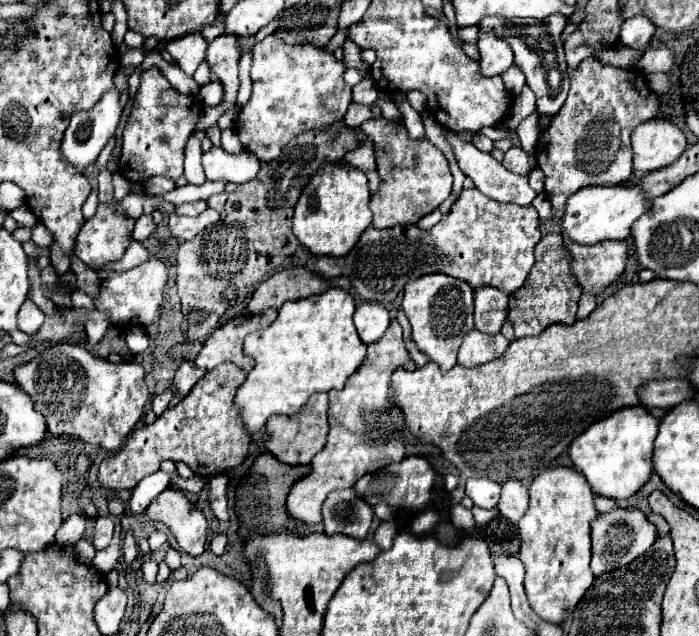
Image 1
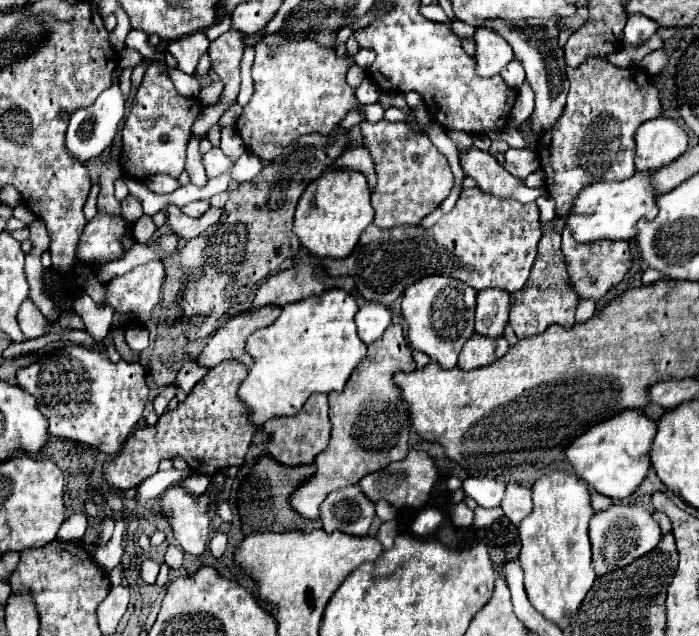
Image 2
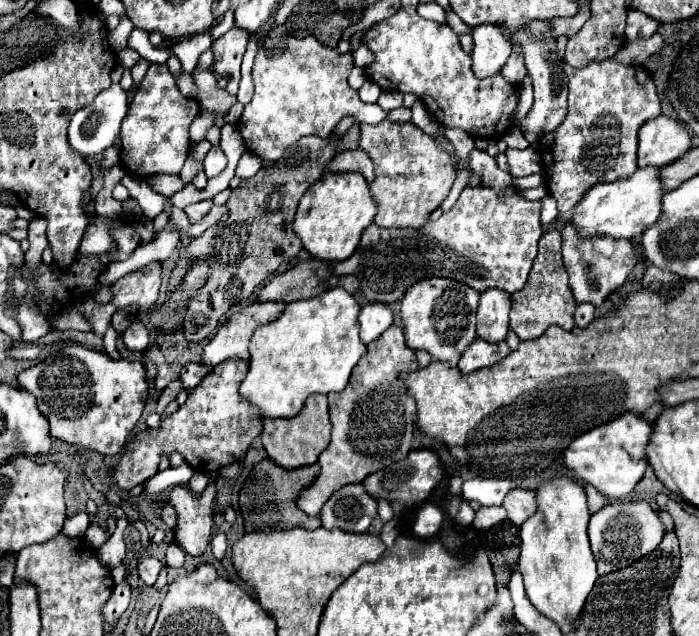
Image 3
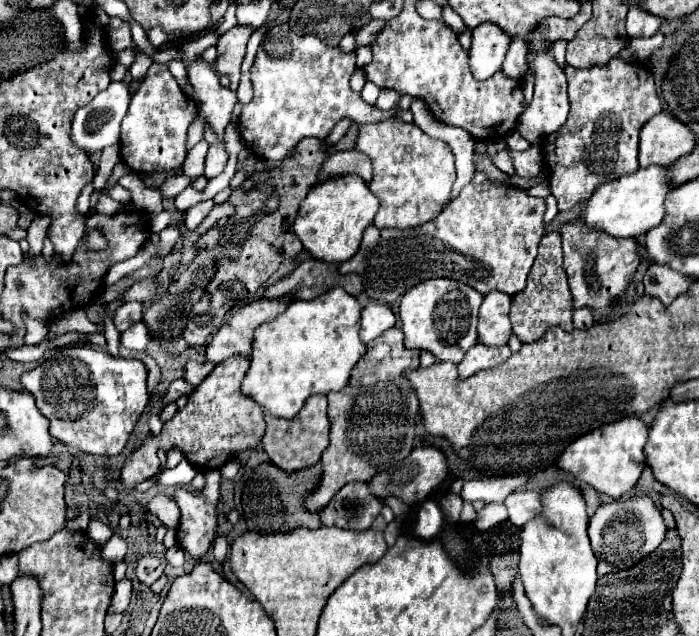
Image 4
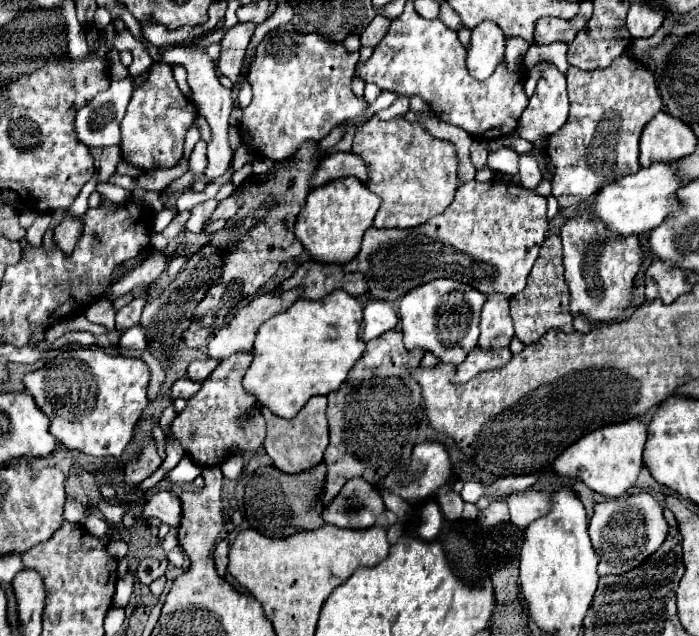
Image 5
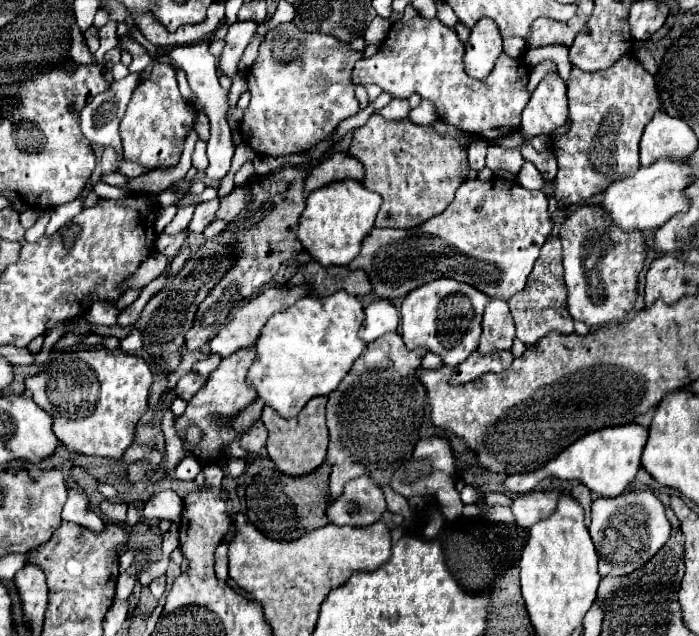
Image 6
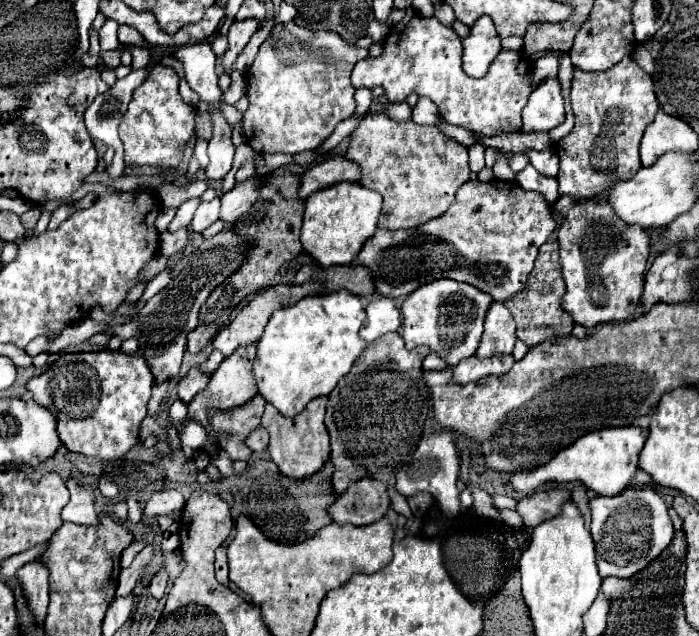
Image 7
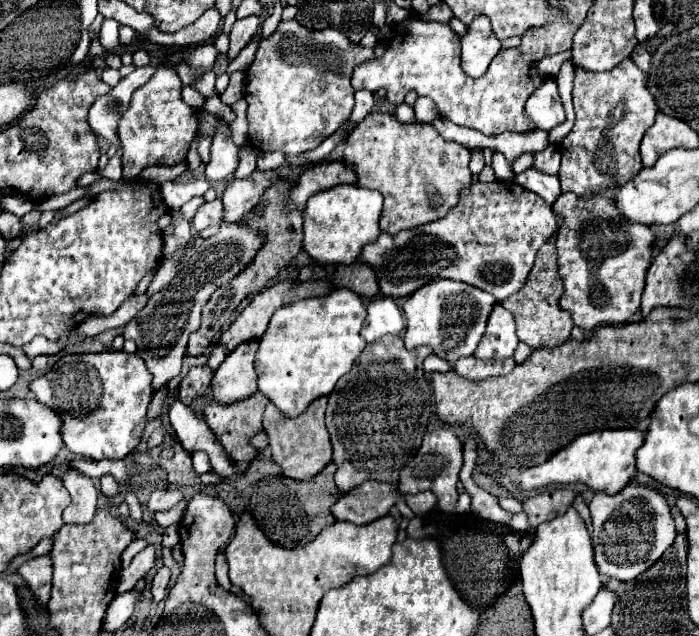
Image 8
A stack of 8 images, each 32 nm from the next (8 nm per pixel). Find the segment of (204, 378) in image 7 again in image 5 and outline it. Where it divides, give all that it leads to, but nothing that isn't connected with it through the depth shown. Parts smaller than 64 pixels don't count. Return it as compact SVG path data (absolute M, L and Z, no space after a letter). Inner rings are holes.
M184 376L184 378L180 378L180 380L174 382L174 386L172 386L172 398L190 400L198 392L200 386L202 386L202 382L192 382L188 376Z

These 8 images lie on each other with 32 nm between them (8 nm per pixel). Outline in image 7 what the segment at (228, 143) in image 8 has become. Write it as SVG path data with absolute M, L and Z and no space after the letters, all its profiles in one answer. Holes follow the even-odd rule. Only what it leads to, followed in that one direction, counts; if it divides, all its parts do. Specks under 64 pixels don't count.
M216 108L210 114L214 118L214 136L210 138L210 146L208 146L210 164L206 168L206 178L208 180L224 180L224 176L232 170L236 146L230 140L232 128L229 124L226 124L220 110Z

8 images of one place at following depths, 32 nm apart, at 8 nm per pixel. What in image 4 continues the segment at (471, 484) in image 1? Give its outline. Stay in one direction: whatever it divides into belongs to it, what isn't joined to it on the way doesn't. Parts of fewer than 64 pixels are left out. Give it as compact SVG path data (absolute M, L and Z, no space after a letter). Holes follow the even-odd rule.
M506 476L506 478L490 478L490 480L466 480L460 496L466 502L484 500L488 504L492 502L504 502L504 498L516 490L522 490L530 482L528 476Z

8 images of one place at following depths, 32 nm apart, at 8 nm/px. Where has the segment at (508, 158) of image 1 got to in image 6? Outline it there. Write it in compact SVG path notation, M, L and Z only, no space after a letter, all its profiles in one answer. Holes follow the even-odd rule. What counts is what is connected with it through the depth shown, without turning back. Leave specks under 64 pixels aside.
M526 162L526 164L522 166L522 170L518 172L516 180L518 180L518 184L520 184L522 188L526 188L526 190L540 190L540 192L544 192L548 198L554 196L554 184L552 184L552 180L542 178L542 174L536 170L536 166L534 166L532 162Z

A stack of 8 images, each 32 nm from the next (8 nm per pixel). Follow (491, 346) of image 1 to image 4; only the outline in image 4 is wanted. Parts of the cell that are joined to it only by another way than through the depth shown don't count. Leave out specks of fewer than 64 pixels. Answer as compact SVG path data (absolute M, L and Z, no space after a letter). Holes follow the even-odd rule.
M476 344L468 350L468 354L464 356L464 360L458 364L458 378L466 380L470 376L474 376L480 370L488 370L488 368L496 368L502 362L506 362L510 358L510 348L508 346L500 346L500 348L484 348L482 344Z

